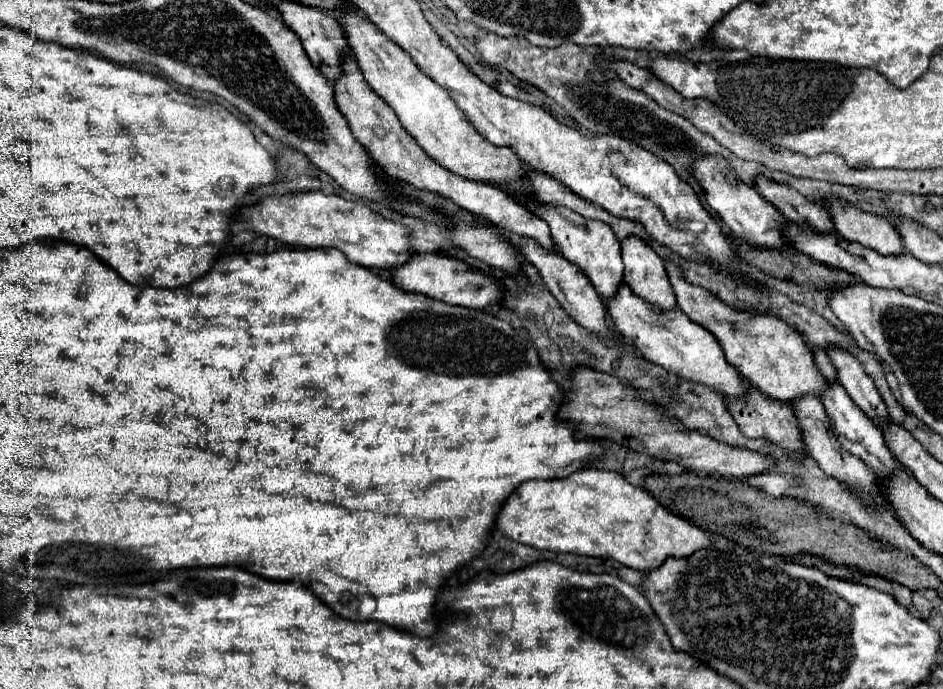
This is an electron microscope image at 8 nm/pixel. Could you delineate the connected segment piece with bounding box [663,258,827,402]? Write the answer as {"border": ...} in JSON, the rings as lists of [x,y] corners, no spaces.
{"border":[[[663,258],[663,264],[677,298],[677,306],[693,322],[701,324],[717,338],[717,342],[725,352],[727,362],[735,366],[745,380],[753,382],[763,394],[781,402],[791,402],[807,392],[821,396],[827,380],[815,366],[811,348],[803,342],[799,332],[795,332],[783,320],[771,314],[753,314],[731,308],[725,302],[721,302],[717,296],[713,296],[707,288],[689,284],[673,260]]]}

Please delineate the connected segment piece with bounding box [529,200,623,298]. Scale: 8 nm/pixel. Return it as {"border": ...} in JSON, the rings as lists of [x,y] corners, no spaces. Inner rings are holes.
{"border":[[[533,200],[529,204],[529,210],[545,220],[549,224],[551,238],[557,246],[557,250],[571,260],[573,264],[579,266],[579,270],[591,280],[595,290],[599,292],[601,298],[609,298],[613,292],[617,292],[617,286],[623,282],[623,260],[621,260],[621,244],[617,236],[611,232],[611,228],[599,220],[587,220],[569,208],[563,206],[545,206]]]}

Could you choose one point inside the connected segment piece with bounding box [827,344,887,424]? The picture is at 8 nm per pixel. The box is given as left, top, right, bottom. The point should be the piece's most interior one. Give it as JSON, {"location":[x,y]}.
{"location":[859,386]}

